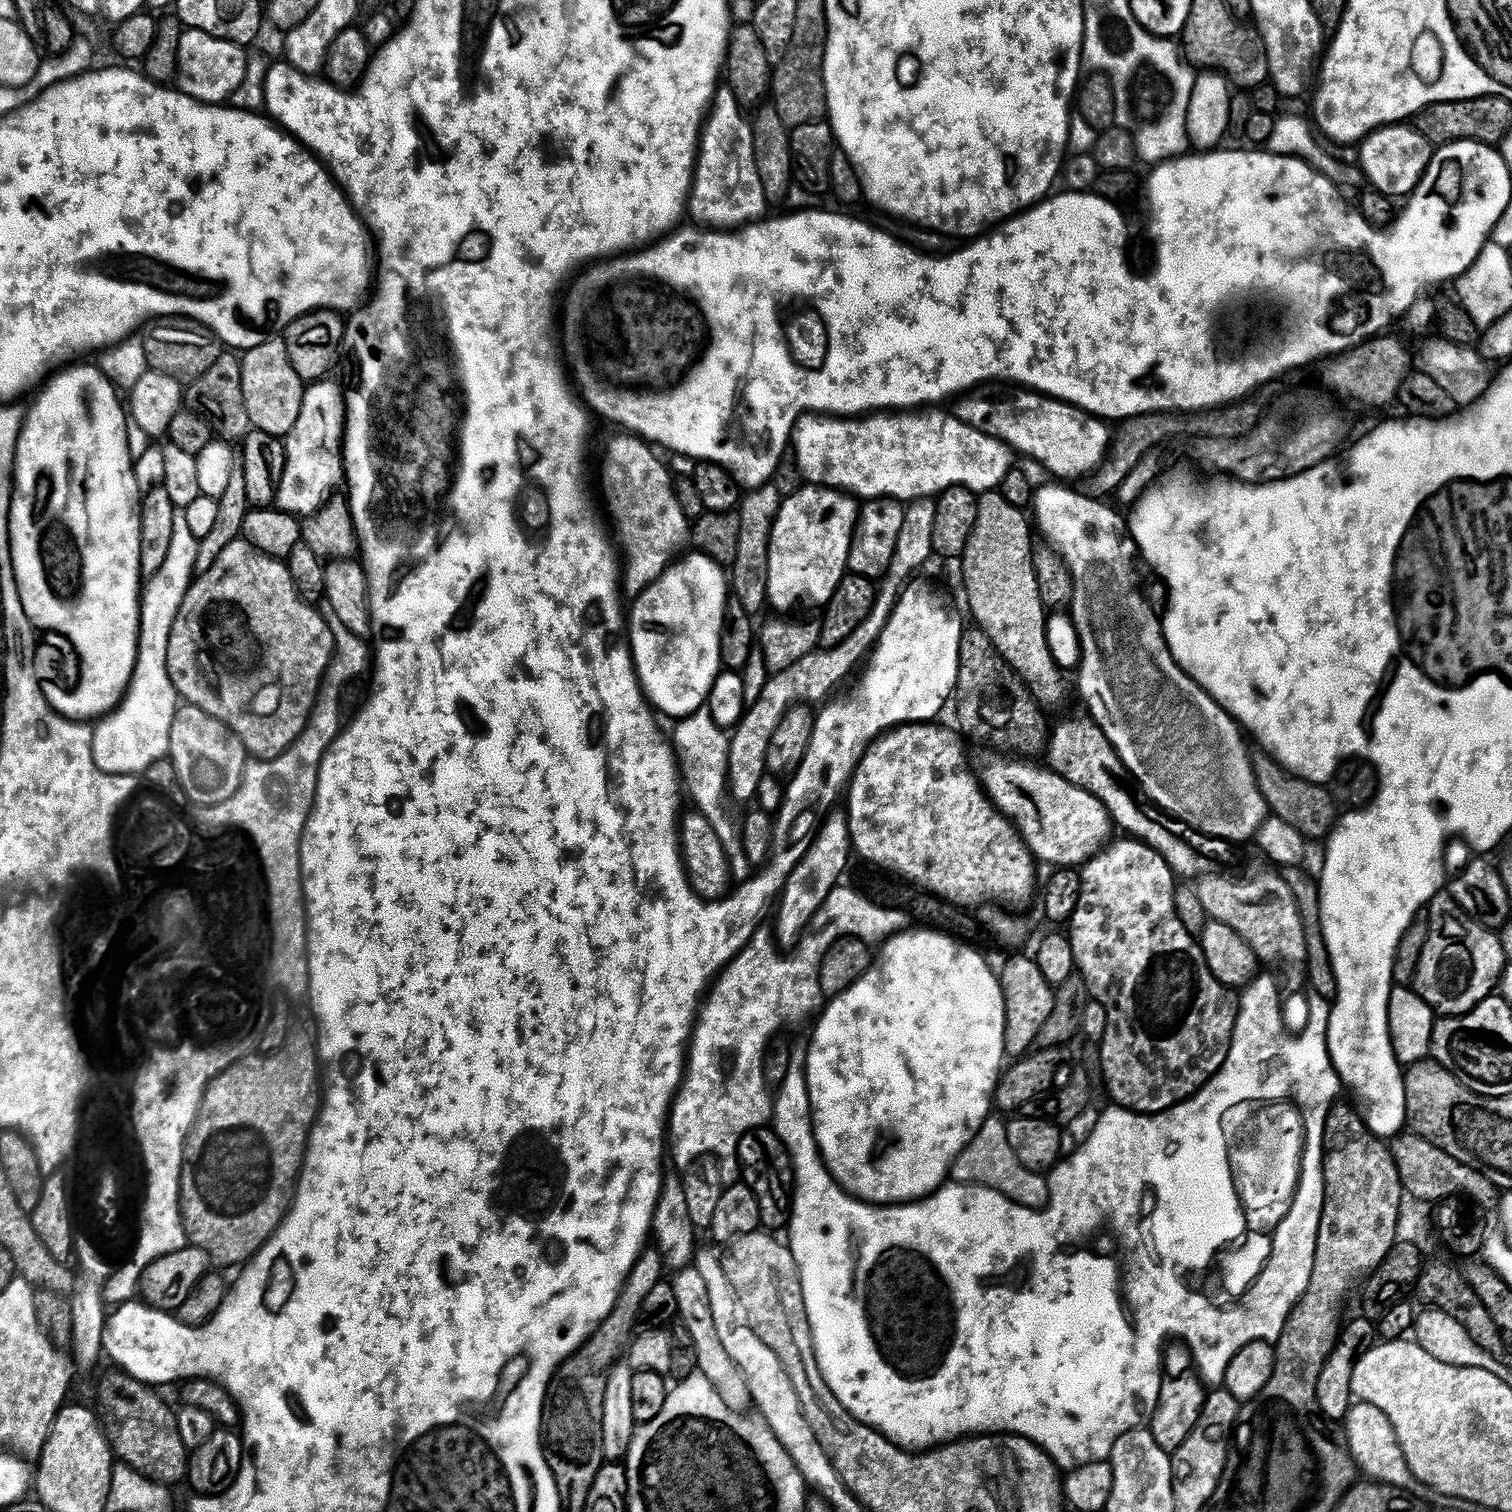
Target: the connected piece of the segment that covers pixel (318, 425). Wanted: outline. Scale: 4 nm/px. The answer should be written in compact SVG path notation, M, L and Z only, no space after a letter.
M312 387L305 391L302 410L290 434L284 438L286 444L286 458L282 464L281 473L277 479L277 493L275 503L286 513L295 516L315 515L322 507L326 494L343 481L344 466L341 457L330 454L320 454L330 428L325 422L326 398L319 390Z

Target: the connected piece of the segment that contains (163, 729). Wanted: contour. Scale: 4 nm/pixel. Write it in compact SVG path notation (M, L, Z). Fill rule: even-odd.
M180 534L173 536L163 566L149 577L143 589L139 650L136 655L135 674L132 676L126 699L93 731L92 753L95 765L104 773L141 775L169 755L170 730L173 729L174 714L180 707L180 699L168 670L169 638L181 602L184 601L188 579L191 577L186 568L183 539L185 537Z

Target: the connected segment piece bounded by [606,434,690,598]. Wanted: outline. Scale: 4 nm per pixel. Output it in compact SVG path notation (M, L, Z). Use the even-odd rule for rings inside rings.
M620 435L624 436L609 442L606 459L611 464L624 464L630 478L624 492L609 494L606 497L606 504L612 511L613 518L616 519L620 540L625 544L624 552L622 548L622 556L626 561L626 571L622 576L622 584L627 595L629 592L629 597L635 598L673 563L677 555L675 552L689 539L690 521L678 502L675 487L652 488L652 480L656 480L656 472L652 472L652 460L657 453L643 439L635 435Z

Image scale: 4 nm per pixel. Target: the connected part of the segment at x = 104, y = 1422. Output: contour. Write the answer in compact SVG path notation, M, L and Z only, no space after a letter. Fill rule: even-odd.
M112 1370L109 1376L104 1376L100 1380L98 1419L105 1436L108 1437L108 1445L112 1447L115 1459L121 1465L128 1465L151 1481L159 1482L164 1486L172 1486L175 1480L183 1481L185 1479L190 1450L183 1444L177 1414L172 1413L171 1406L156 1392L159 1391L155 1387L135 1380L123 1370Z

